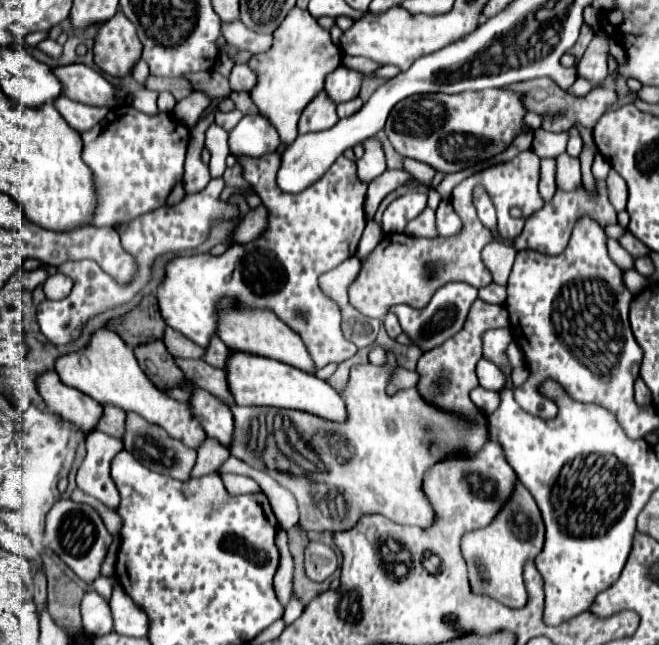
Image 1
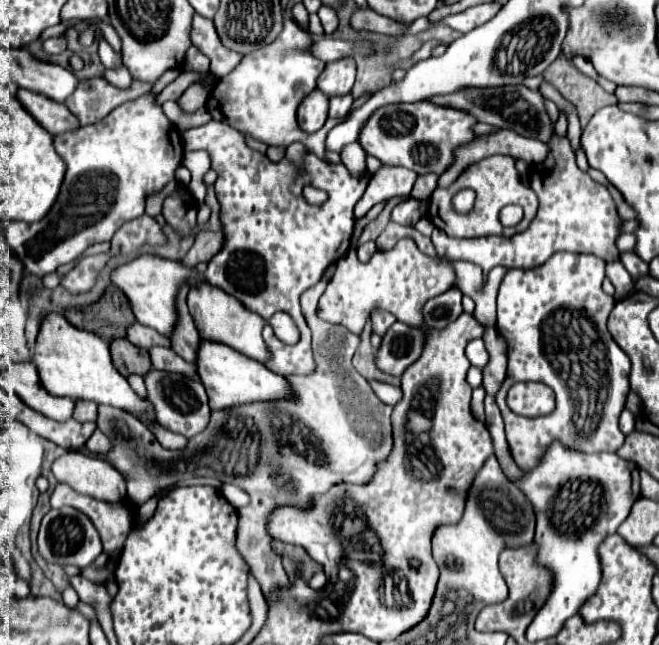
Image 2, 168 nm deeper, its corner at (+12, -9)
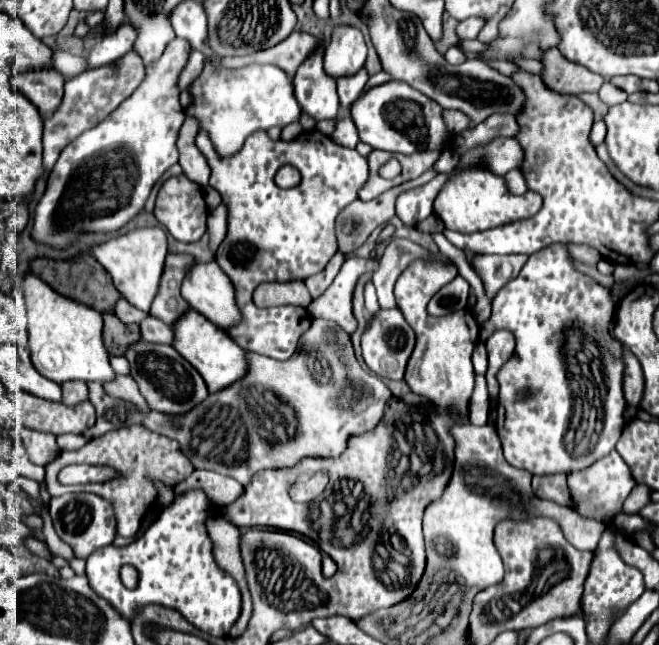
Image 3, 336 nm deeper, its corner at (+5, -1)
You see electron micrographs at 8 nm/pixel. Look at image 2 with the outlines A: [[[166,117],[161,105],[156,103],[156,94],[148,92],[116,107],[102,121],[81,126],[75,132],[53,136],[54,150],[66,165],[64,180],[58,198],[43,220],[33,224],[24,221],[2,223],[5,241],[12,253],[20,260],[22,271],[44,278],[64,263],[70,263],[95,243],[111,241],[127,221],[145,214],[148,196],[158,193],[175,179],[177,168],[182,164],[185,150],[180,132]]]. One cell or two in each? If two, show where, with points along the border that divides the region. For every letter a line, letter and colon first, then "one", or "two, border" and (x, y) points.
A: one

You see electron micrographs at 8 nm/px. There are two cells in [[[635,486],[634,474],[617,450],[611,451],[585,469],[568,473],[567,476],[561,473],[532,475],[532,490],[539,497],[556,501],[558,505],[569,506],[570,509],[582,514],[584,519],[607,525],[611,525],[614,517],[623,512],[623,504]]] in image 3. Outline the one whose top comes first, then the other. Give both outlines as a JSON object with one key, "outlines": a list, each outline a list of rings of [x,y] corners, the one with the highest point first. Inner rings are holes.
{"outlines":[[[[617,450],[611,451],[602,459],[586,466],[585,469],[568,473],[566,478],[570,509],[582,514],[584,519],[592,519],[607,525],[611,525],[614,517],[623,512],[623,504],[636,486],[630,466],[627,465]]],[[[564,474],[532,475],[532,490],[539,497],[569,506],[567,478]]]]}

